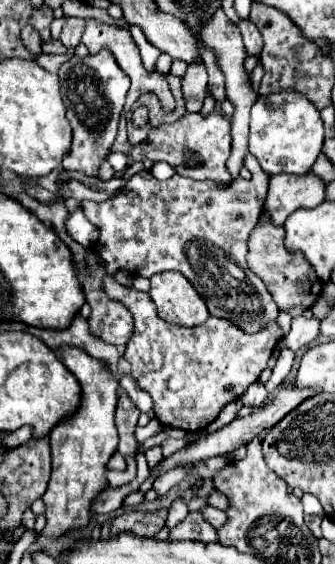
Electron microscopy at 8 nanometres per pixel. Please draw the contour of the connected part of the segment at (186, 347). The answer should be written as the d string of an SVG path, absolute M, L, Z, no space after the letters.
M112 275L104 277L108 299L122 303L134 317L134 333L126 345L124 357L132 367L132 377L152 395L154 413L164 427L182 431L200 431L208 427L222 407L238 399L252 385L282 337L278 323L268 323L264 331L248 335L226 319L210 317L196 327L180 327L156 317L156 307L148 293L120 285Z

